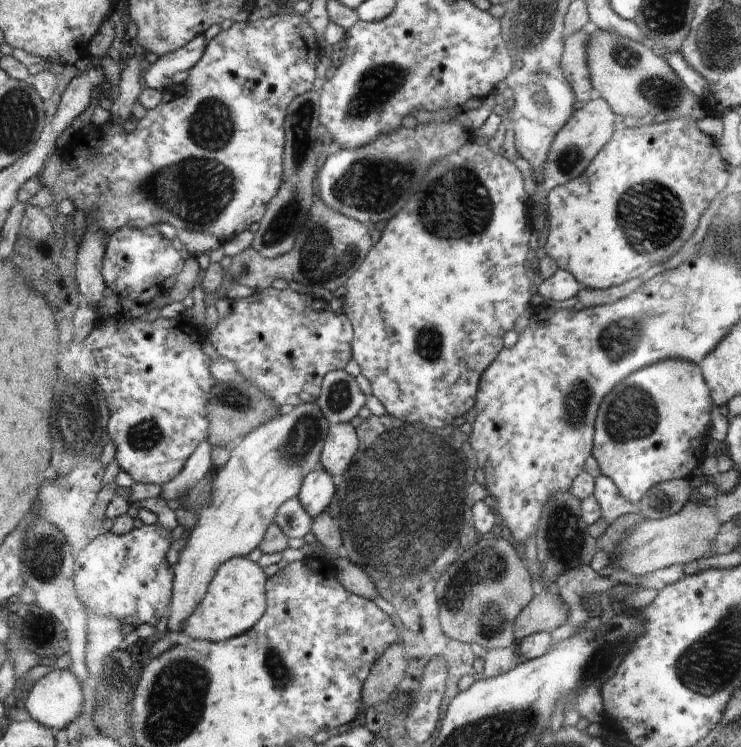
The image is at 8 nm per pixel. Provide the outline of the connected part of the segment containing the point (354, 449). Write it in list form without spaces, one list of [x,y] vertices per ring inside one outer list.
[[[350,423],[330,425],[319,466],[332,476],[345,472],[359,451],[359,436],[356,434],[357,430]]]

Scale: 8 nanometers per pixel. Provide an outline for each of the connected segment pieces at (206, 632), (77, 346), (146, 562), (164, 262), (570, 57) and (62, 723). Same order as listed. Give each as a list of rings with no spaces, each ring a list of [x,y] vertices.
[[[245,557],[226,560],[215,573],[202,601],[183,623],[181,632],[192,639],[221,642],[244,635],[266,614],[266,574]]]
[[[127,314],[101,315],[92,332],[72,342],[64,354],[64,370],[74,382],[94,386],[101,398],[108,401],[110,420],[107,433],[116,446],[120,469],[128,473],[134,483],[164,485],[180,474],[192,452],[210,436],[207,403],[211,389],[218,381],[211,376],[211,359],[202,352],[202,338],[206,335],[186,314],[175,319],[157,317],[154,321],[132,318]]]
[[[158,523],[130,528],[128,533],[122,535],[102,532],[93,544],[82,550],[75,567],[76,584],[80,588],[82,601],[92,597],[98,604],[98,610],[122,624],[135,628],[142,624],[158,627],[158,620],[171,606],[172,568],[166,564],[168,548],[168,534]]]
[[[156,229],[127,230],[112,234],[108,240],[107,256],[103,274],[107,284],[120,298],[148,304],[160,294],[160,286],[170,276],[177,276],[183,268],[181,252],[174,248],[172,241],[164,239]]]
[[[582,30],[563,42],[563,55],[560,60],[563,76],[570,82],[575,98],[583,103],[588,103],[596,97],[594,88],[590,83],[590,73],[587,70],[587,41],[588,34]]]
[[[55,669],[30,689],[27,708],[32,718],[50,729],[66,729],[84,708],[80,680],[70,670]]]

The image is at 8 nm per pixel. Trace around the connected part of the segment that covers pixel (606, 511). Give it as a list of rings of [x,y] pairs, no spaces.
[[[605,475],[595,478],[593,496],[601,509],[601,518],[611,524],[613,520],[625,514],[638,513],[638,503],[627,502],[614,485],[614,482]]]

